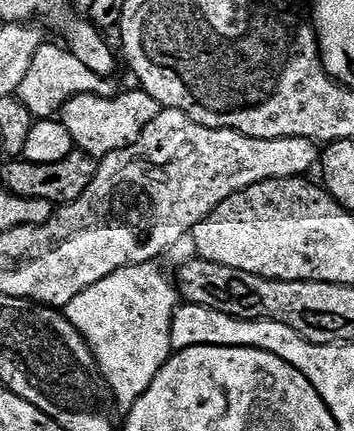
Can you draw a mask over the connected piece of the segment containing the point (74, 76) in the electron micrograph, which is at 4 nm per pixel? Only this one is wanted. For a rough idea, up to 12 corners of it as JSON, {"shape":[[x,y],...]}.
{"shape":[[42,44],[16,97],[49,120],[67,100],[112,98],[112,77],[64,45]]}

